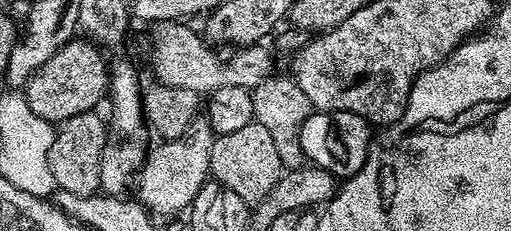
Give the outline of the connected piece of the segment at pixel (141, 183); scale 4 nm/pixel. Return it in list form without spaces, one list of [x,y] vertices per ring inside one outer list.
[[[195,117],[187,129],[178,137],[157,143],[146,152],[144,165],[138,172],[136,198],[141,205],[152,212],[184,212],[199,189],[209,179],[210,151],[215,132],[208,118]]]

